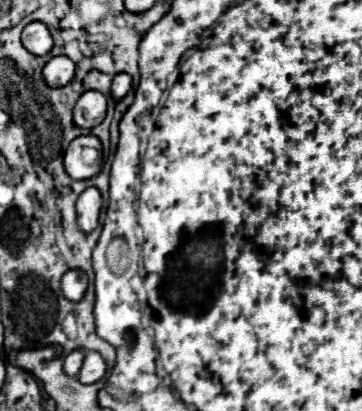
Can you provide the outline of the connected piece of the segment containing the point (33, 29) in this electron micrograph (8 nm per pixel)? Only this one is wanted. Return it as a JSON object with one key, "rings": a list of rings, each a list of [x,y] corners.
{"rings":[[[30,22],[22,30],[22,44],[34,56],[44,56],[52,50],[52,36],[50,30],[42,22]]]}

